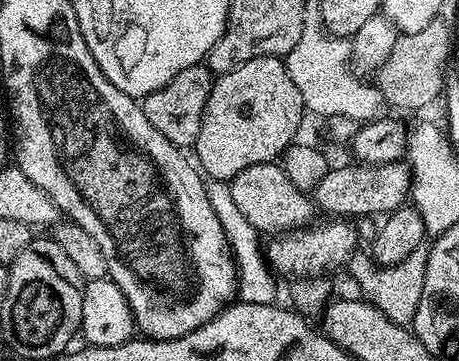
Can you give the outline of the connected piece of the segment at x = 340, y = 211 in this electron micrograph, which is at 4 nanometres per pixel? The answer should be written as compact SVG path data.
M399 160L379 166L353 165L335 165L324 176L324 180L316 184L312 191L312 201L321 213L322 210L326 213L323 215L345 216L350 220L362 218L365 214L385 216L403 205L404 199L411 193L411 171L405 161Z

